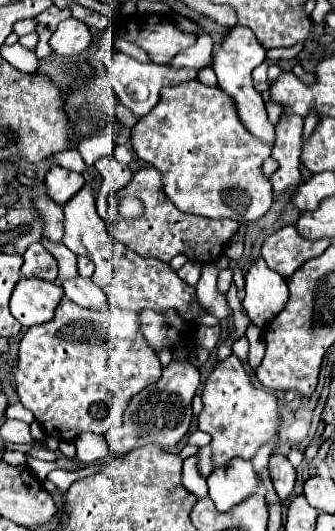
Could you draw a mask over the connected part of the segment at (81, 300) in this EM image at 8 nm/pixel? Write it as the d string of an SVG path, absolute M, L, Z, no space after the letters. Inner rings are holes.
M69 278L61 282L65 296L85 308L93 308L93 310L101 310L105 308L105 294L101 294L101 290L97 290L97 286L91 282L91 278Z

